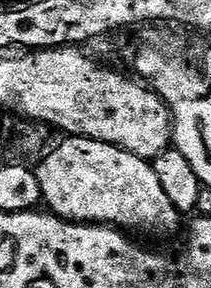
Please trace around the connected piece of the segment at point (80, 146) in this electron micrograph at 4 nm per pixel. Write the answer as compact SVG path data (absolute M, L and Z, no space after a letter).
M65 136L60 140L62 142L53 151L50 149L35 166L42 203L57 217L68 222L124 228L129 232L176 232L177 225L183 222L182 215L177 213L175 204L171 204L167 192L159 185L159 176L155 176L150 159L90 138Z

